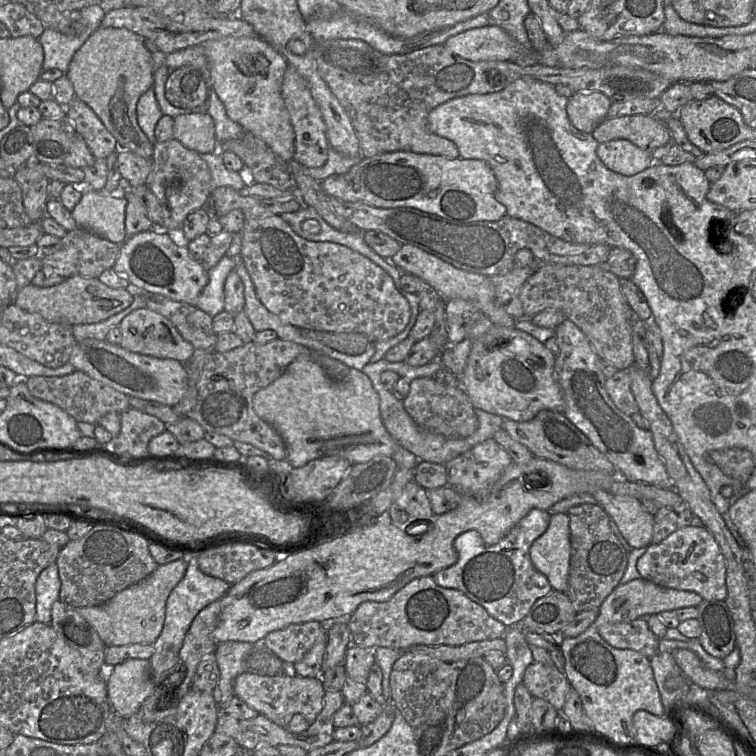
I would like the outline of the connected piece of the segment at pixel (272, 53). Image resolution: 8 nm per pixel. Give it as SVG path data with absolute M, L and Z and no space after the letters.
M259 35L224 37L201 44L209 62L213 87L227 116L245 132L263 140L282 160L293 159L295 134L281 94L284 73L289 66L285 57Z

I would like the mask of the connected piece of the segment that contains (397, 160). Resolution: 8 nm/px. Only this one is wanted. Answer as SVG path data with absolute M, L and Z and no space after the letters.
M394 151L364 158L347 173L320 181L324 192L348 202L364 202L380 208L412 207L451 221L498 221L507 214L495 198L497 180L490 165L479 159L448 158L411 151Z

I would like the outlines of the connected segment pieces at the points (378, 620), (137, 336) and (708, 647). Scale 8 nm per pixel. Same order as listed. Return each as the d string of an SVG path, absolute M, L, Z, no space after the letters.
M432 575L415 578L388 601L365 601L347 617L352 644L361 648L387 647L399 651L418 644L461 646L501 638L507 626L493 618L480 604L453 588L439 586Z
M147 307L132 311L123 318L119 328L122 335L120 346L130 352L160 359L175 359L182 363L187 362L195 352L194 346L181 336L169 319Z
M703 600L696 619L701 627L701 646L711 656L723 660L736 647L734 621L727 605L724 601Z

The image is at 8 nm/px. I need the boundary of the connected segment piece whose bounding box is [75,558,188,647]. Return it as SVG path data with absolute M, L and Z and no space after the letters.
M188 558L158 566L147 578L117 593L108 602L75 609L95 629L106 647L153 644L164 625L167 599L183 578L187 566Z

